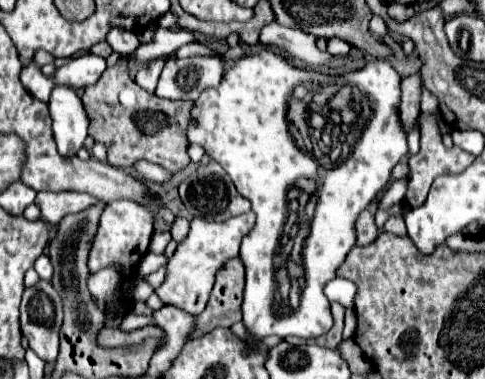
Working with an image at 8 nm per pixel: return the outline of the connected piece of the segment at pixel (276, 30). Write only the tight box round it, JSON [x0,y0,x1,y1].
[261,22,335,68]

